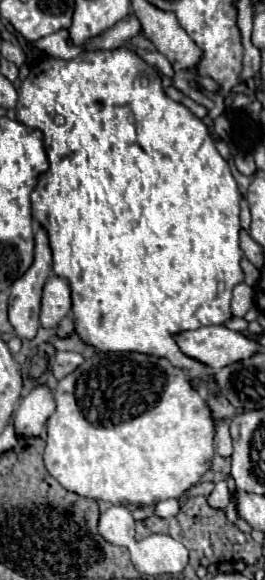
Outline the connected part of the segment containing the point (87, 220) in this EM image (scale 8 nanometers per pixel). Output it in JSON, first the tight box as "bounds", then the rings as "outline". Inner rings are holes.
{"bounds":[16,47,244,391],"outline":[[[118,47],[114,51],[80,53],[76,59],[70,59],[70,61],[48,57],[30,69],[30,75],[24,79],[18,97],[20,97],[20,101],[16,103],[16,119],[20,123],[34,127],[34,129],[40,129],[44,133],[44,149],[46,149],[50,167],[46,173],[40,175],[38,185],[32,191],[32,215],[48,231],[50,247],[52,247],[52,255],[54,255],[54,273],[60,277],[66,277],[70,281],[76,333],[88,345],[94,345],[100,351],[138,351],[138,353],[146,353],[146,355],[166,357],[176,367],[186,369],[190,373],[190,377],[198,377],[210,391],[216,391],[212,377],[206,375],[206,365],[180,353],[176,341],[172,339],[172,335],[182,329],[196,329],[200,325],[228,321],[232,317],[232,313],[230,313],[232,289],[234,289],[234,285],[238,285],[244,279],[242,269],[240,269],[242,251],[238,245],[240,191],[238,191],[236,179],[232,177],[228,161],[222,159],[222,155],[216,151],[214,141],[212,141],[204,121],[198,119],[186,105],[172,101],[162,87],[162,79],[158,75],[158,71],[126,47]],[[56,113],[66,117],[66,123],[62,127],[52,123],[52,117]]]}

